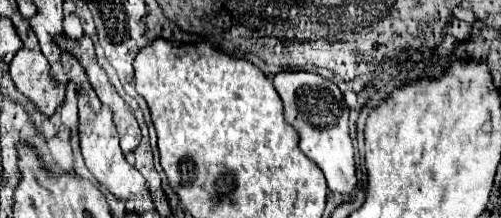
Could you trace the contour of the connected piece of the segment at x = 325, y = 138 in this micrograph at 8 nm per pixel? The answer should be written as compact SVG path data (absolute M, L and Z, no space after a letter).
M276 73L274 87L284 103L284 117L300 137L300 149L324 173L332 193L352 193L356 189L354 147L348 135L348 107L342 91L328 79L316 73Z

